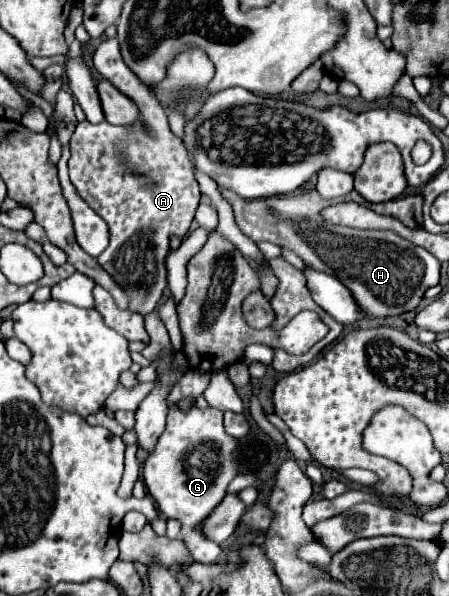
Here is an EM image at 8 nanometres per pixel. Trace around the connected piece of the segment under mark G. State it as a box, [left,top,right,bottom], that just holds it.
[143,404,237,564]

